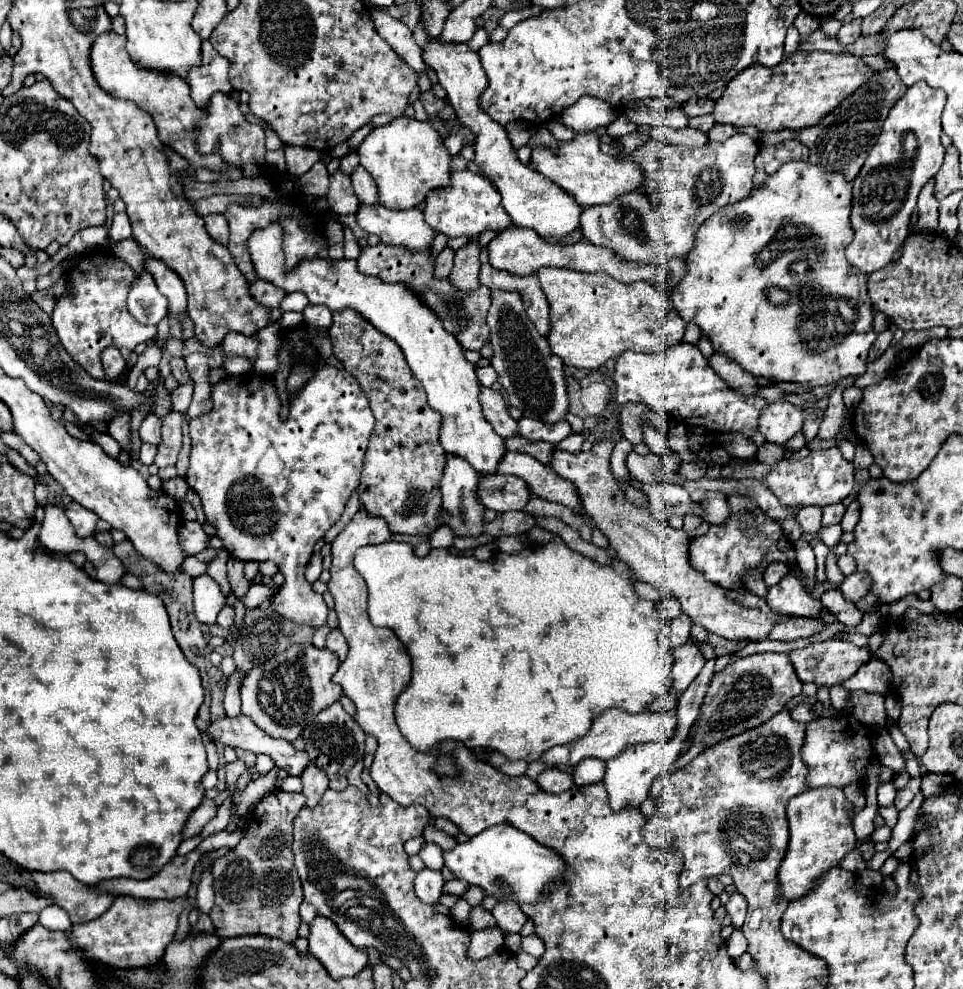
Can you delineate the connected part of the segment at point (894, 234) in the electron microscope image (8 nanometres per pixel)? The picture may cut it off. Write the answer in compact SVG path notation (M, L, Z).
M917 82L911 88L907 88L903 98L899 98L895 102L895 106L891 108L875 146L871 148L861 172L853 180L851 226L855 230L855 238L845 248L845 256L851 266L859 268L865 274L875 272L893 260L895 252L899 250L899 246L903 244L903 240L909 234L909 220L911 220L911 214L915 212L917 196L919 196L923 184L929 178L933 178L943 164L945 148L939 142L939 134L941 134L941 112L945 106L945 98L947 96L943 94L943 90L931 88L931 86L927 86L927 82Z

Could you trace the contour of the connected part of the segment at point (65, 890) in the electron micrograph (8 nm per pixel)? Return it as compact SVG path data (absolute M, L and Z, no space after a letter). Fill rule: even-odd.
M31 872L31 878L41 894L51 894L55 904L65 908L71 916L71 922L93 920L111 906L111 894L99 894L93 886L77 882L69 872ZM79 908L85 908L85 914L79 916Z

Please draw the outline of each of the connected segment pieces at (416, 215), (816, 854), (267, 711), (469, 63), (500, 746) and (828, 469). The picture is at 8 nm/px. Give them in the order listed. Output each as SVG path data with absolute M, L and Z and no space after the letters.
M359 206L357 222L369 234L381 238L383 244L403 246L411 252L433 248L435 232L425 224L421 208L389 210L385 206Z
M813 788L807 790L787 804L787 818L789 818L789 848L779 868L781 892L785 898L795 900L799 894L807 892L807 886L823 870L837 866L841 858L855 848L855 834L851 830L851 820L847 818L851 804L845 800L841 788Z
M313 644L291 646L243 678L243 714L249 716L265 734L293 742L303 732L303 726L307 726L307 722L311 722L319 710L339 700L343 690L331 682L331 676L337 668L339 658L329 648L319 650Z
M432 39L423 48L423 60L437 72L439 84L447 92L447 102L453 106L459 122L469 128L471 134L475 134L475 164L497 186L503 198L501 204L511 216L513 224L533 228L539 236L551 236L555 240L561 240L565 234L579 228L581 206L575 204L575 200L549 178L543 178L543 174L519 162L517 150L513 148L505 128L483 112L481 94L487 88L487 76L481 68L477 52L471 52L465 44L441 44Z
M559 536L551 540L549 544L533 546L533 548L527 546L515 554L495 552L493 558L485 562L477 560L475 556L455 556L447 552L445 548L433 548L427 556L417 556L411 544L395 542L395 540L389 540L379 546L365 546L361 548L359 556L365 556L363 558L365 562L355 568L365 568L365 570L359 570L359 574L365 578L367 588L369 588L371 622L375 626L391 628L399 636L399 640L405 644L413 660L411 682L399 694L395 702L395 720L399 724L401 734L407 738L407 742L423 754L435 750L439 744L447 740L453 740L453 742L465 744L467 748L497 750L511 760L533 762L533 760L539 760L539 756L545 750L585 736L591 730L593 720L601 716L603 712L607 712L609 708L617 708L629 714L639 714L645 710L649 702L653 702L655 698L671 690L673 656L671 652L661 650L657 642L657 634L661 632L661 628L667 626L669 620L663 618L663 614L657 610L657 606L651 600L643 600L635 594L631 586L633 572L627 568L625 562L619 562L617 558L613 560L613 566L599 566L597 562L585 558L583 554L573 552Z
M837 446L827 450L813 450L809 456L791 460L783 456L771 466L771 472L765 474L761 480L763 486L767 486L783 506L787 508L805 508L805 506L819 506L825 508L829 504L837 504L845 500L853 490L853 464L845 460Z

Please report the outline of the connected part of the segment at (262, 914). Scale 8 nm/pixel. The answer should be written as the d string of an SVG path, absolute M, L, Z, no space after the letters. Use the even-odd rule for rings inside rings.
M273 790L265 794L253 808L247 820L245 836L225 856L213 862L215 876L215 906L209 912L219 938L263 934L295 944L301 924L299 906L303 888L293 864L293 820L305 806L303 794ZM235 862L249 864L235 864Z

